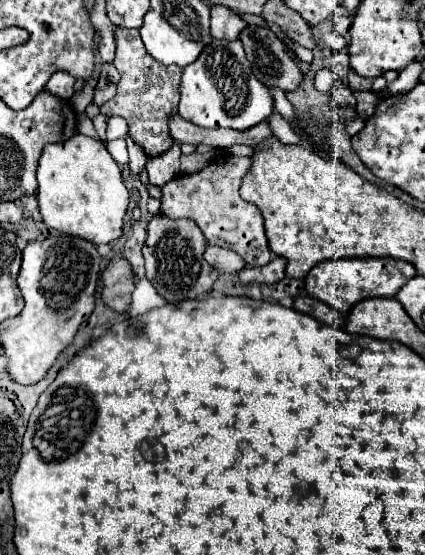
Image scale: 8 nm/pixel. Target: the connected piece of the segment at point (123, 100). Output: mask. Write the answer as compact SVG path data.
M116 28L116 60L114 66L120 72L120 82L116 96L108 100L100 112L104 116L122 116L128 122L130 138L144 150L148 158L164 154L174 138L170 136L170 120L178 112L178 86L180 86L180 66L160 66L160 62L152 60L152 56L144 50L140 42L140 32L136 28Z

